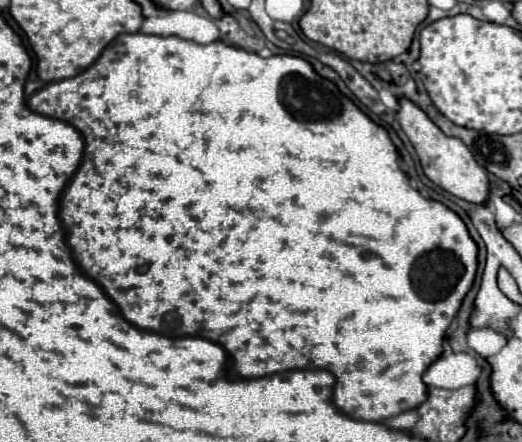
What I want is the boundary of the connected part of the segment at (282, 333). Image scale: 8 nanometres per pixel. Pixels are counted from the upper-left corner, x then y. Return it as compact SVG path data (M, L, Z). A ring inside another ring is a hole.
M131 33L131 35L119 35L103 53L101 57L83 73L79 73L77 77L71 79L63 79L63 81L55 81L45 85L43 89L39 89L37 93L33 93L27 101L29 109L33 109L35 113L53 117L53 119L61 119L71 123L75 129L81 131L83 139L85 139L85 155L83 155L83 163L79 167L79 171L75 173L75 179L69 181L67 189L63 191L61 197L61 221L65 231L71 231L71 235L67 233L67 243L73 249L75 261L83 265L85 257L87 257L87 275L91 279L95 279L97 283L101 283L101 287L105 289L105 293L119 305L119 309L123 311L123 317L133 323L139 329L147 329L147 331L155 331L161 333L165 337L185 337L185 335L197 335L197 337L205 337L209 341L215 341L219 345L225 347L225 351L231 355L235 367L231 371L233 377L265 377L265 375L273 375L273 373L281 373L281 371L291 371L291 369L327 369L337 377L335 383L335 391L333 391L333 401L335 405L349 417L353 419L361 419L361 421L387 421L399 413L417 409L427 395L427 385L423 383L423 373L429 369L429 365L441 357L443 353L443 343L445 343L445 333L453 321L453 317L457 315L465 295L469 293L473 281L475 281L475 273L477 273L477 243L473 241L473 237L467 231L467 225L463 223L463 219L451 211L449 207L445 207L439 201L431 201L421 197L421 193L417 189L413 189L409 185L409 177L401 171L399 167L399 151L393 145L393 141L389 139L389 133L377 125L375 121L371 121L349 97L345 97L337 85L325 77L321 77L319 73L315 73L315 69L311 67L311 63L303 57L295 57L295 55L273 55L269 59L263 59L257 53L249 53L241 47L235 45L227 45L223 41L213 41L207 45L195 43L195 41L187 41L181 37L157 37L157 35L145 35L145 33ZM141 265L147 265L145 273L139 273L137 269Z

